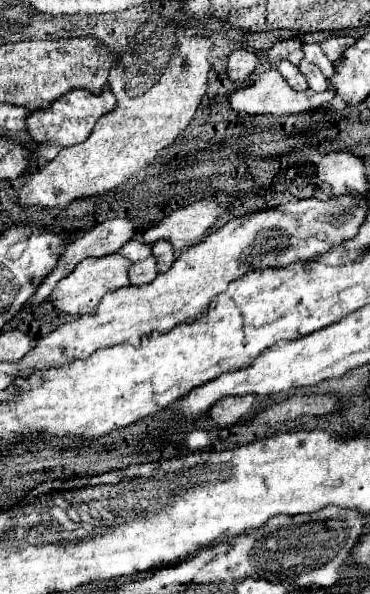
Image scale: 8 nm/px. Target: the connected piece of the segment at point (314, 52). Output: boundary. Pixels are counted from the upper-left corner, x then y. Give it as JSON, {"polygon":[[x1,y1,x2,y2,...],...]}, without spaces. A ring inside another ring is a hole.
{"polygon":[[312,43,312,45,304,45,304,55,308,61,312,61,328,79,334,77,334,63,328,61,328,57,322,53,320,45,318,43]]}

